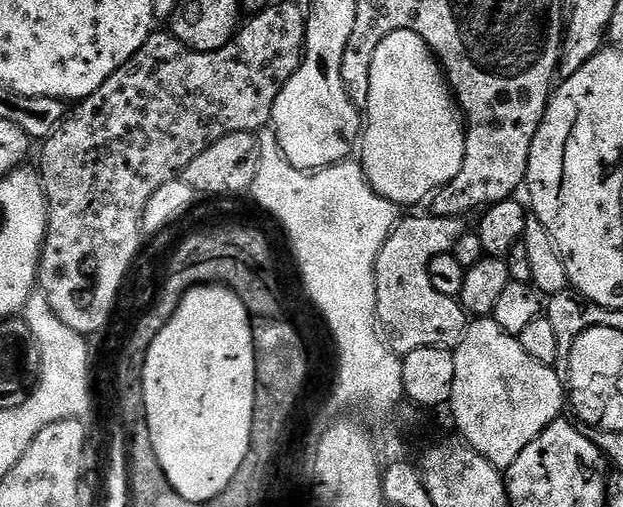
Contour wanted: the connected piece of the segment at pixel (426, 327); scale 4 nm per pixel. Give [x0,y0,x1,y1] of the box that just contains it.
[377,214,467,358]

